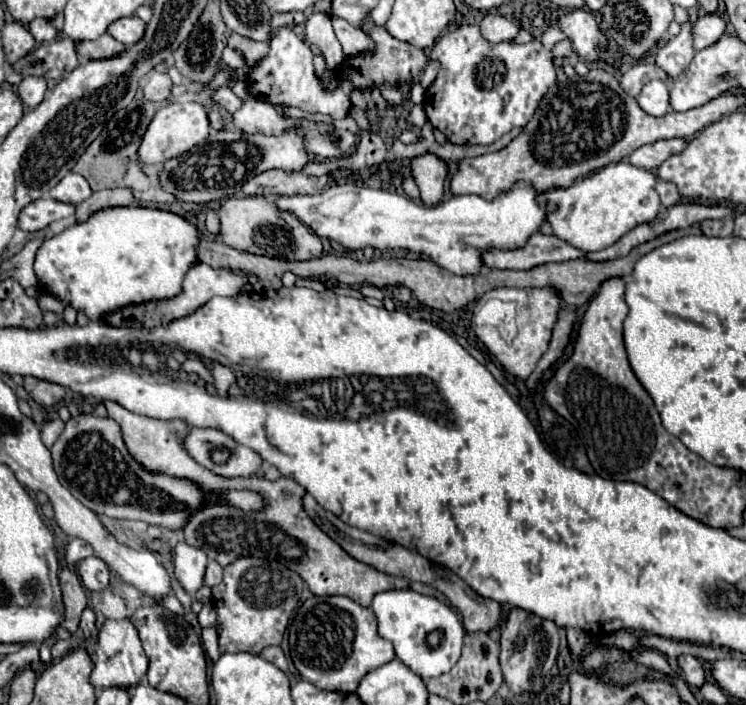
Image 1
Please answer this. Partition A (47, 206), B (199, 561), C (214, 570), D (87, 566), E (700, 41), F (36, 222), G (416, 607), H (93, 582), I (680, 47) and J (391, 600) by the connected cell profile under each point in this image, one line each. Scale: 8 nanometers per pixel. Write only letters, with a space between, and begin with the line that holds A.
A F
B
C
D H
E
G J
I

